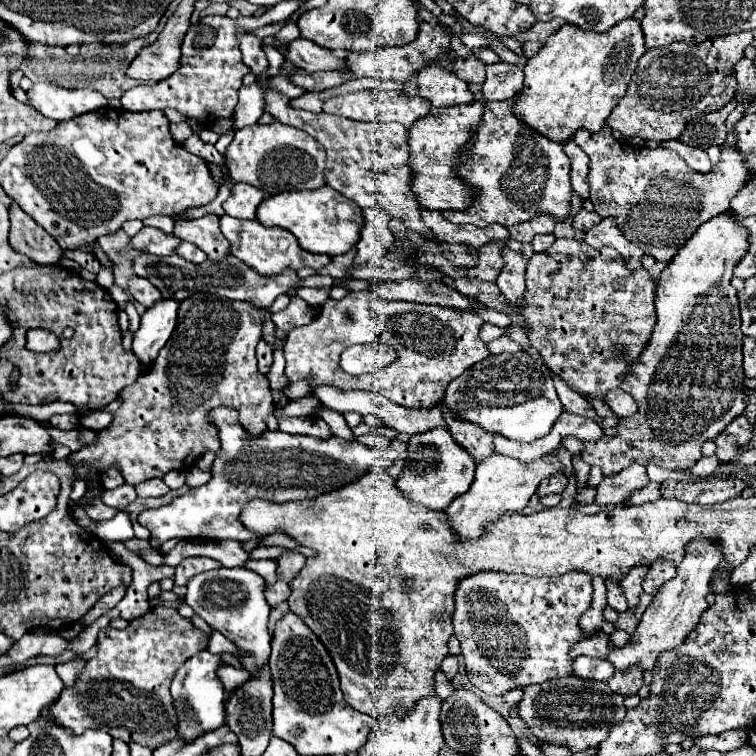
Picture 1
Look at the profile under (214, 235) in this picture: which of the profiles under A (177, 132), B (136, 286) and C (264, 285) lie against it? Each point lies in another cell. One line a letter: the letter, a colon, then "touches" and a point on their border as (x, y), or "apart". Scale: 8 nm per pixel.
A: apart
B: apart
C: touches (219, 261)

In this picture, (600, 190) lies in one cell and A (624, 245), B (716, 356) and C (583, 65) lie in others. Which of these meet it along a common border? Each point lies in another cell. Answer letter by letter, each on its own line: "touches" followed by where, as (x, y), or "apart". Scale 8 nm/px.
A: touches (623, 233)
B: touches (694, 234)
C: touches (587, 130)

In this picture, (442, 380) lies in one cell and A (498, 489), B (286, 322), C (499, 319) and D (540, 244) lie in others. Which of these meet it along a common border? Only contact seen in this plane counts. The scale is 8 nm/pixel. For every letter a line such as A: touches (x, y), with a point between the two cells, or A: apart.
A: apart
B: touches (301, 325)
C: touches (480, 316)
D: apart

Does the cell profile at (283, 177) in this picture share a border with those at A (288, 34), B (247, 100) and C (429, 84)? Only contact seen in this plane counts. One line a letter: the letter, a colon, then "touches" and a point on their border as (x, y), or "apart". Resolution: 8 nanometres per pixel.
A: apart
B: touches (247, 125)
C: apart

